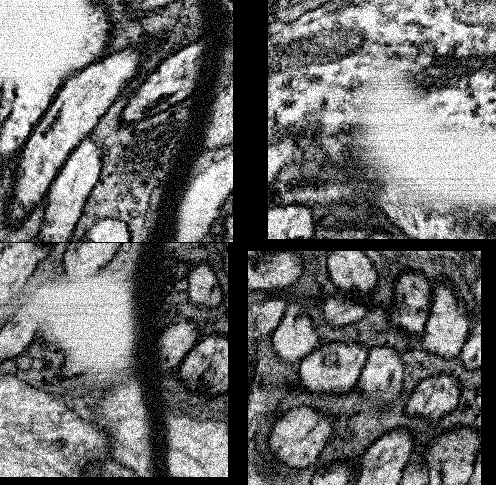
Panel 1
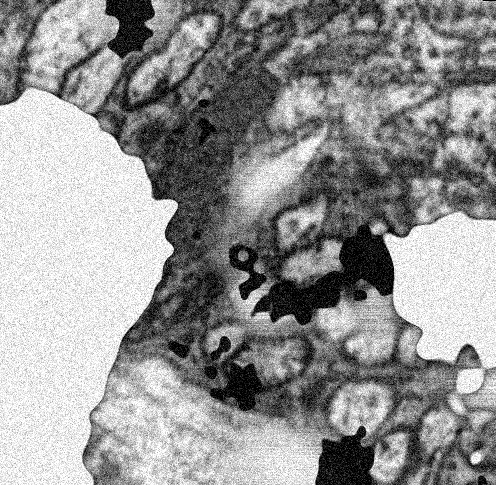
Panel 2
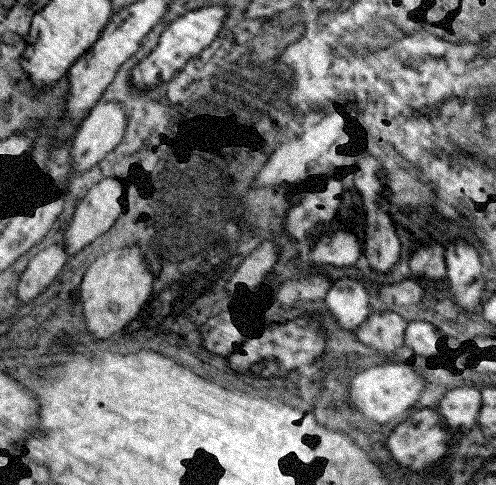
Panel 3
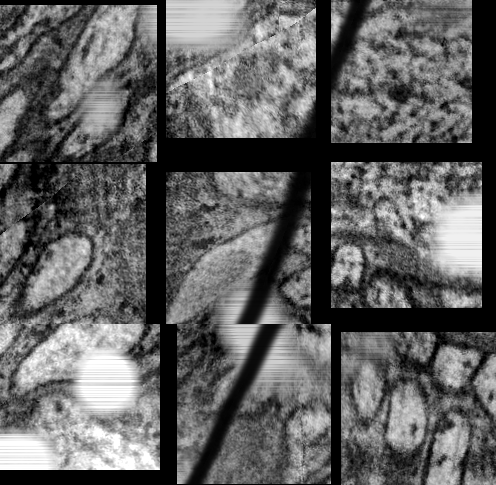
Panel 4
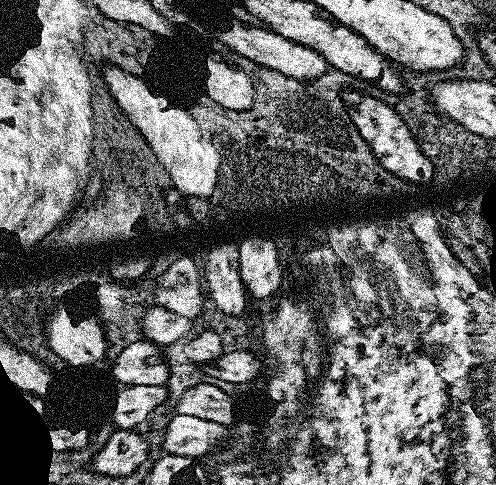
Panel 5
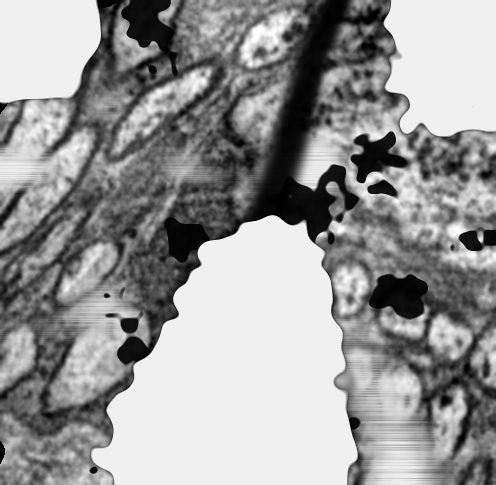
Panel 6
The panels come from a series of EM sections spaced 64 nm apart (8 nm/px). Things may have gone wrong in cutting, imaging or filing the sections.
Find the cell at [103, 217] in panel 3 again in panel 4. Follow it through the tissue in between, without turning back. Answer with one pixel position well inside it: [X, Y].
[58, 269]

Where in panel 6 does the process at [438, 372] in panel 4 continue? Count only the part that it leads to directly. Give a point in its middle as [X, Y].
[450, 340]

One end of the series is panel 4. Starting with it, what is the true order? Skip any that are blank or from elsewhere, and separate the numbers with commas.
4, 6, 5, 1, 2, 3

